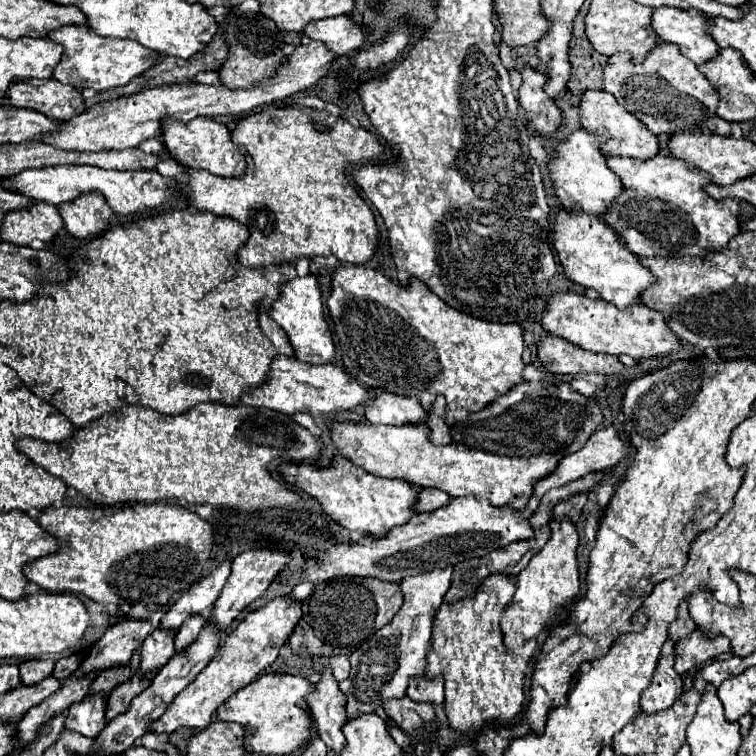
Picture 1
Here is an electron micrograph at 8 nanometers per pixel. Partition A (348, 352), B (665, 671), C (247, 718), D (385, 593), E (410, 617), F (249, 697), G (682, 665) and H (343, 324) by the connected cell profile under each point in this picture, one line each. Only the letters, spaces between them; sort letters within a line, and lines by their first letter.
A H
B
C F
D
E
G

